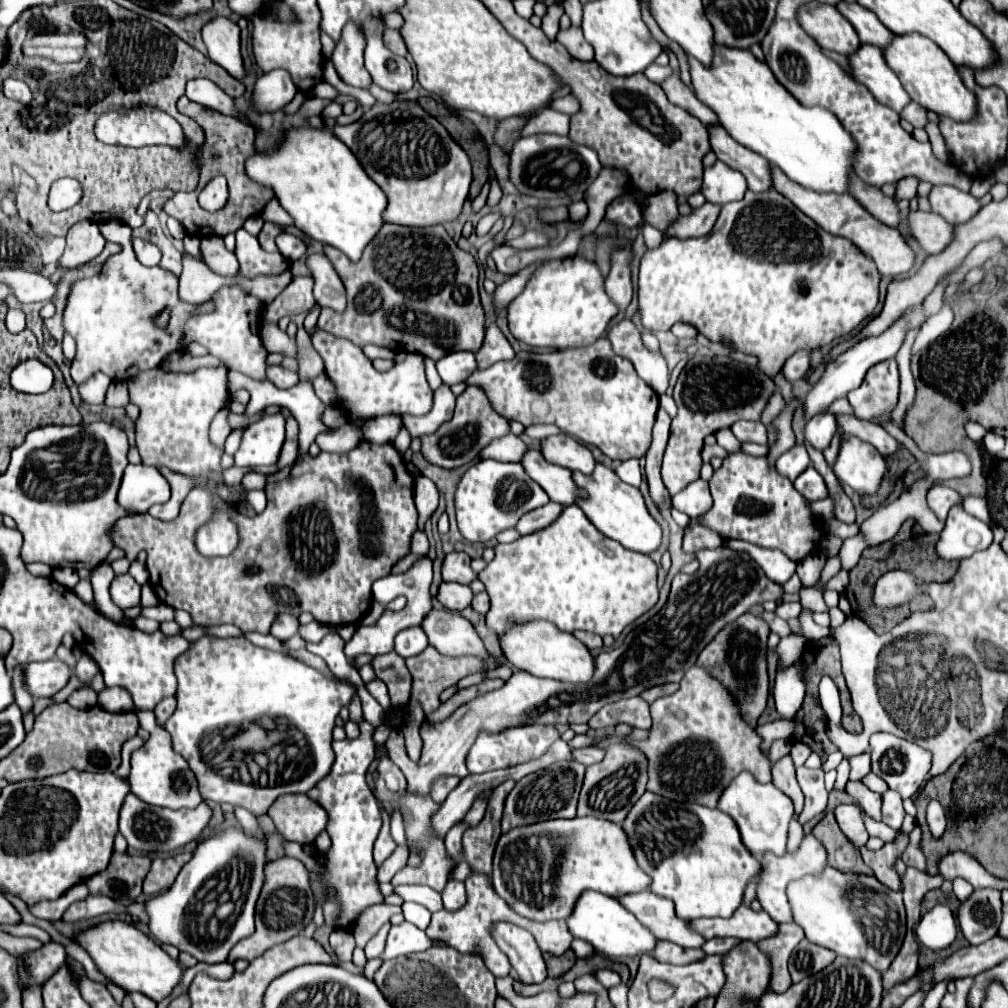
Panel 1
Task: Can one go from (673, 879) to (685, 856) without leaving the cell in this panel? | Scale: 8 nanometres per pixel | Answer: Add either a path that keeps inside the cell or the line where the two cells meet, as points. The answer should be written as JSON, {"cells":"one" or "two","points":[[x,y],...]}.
{"cells":"one","points":[[668,871]]}

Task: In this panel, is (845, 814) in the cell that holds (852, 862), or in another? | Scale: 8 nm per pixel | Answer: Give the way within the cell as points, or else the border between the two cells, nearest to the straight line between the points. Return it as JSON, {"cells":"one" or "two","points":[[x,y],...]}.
{"cells":"two","points":[[832,810],[834,812],[836,821],[838,822],[840,829],[842,830],[842,833],[844,833],[844,835],[857,848],[859,848]]}

